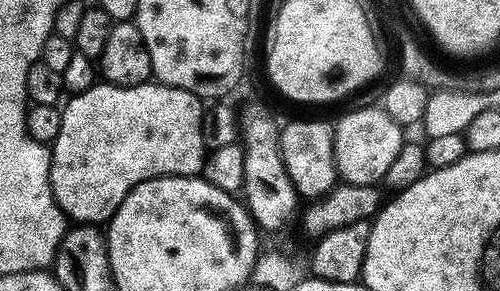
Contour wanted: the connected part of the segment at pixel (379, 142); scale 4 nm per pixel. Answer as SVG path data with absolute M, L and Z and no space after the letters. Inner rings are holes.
M384 108L377 109L353 109L350 113L342 115L333 125L333 150L335 151L335 163L342 182L350 185L371 185L376 186L387 175L387 167L395 160L395 155L399 155L403 144L402 126L387 115Z

